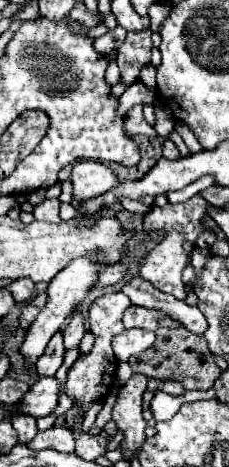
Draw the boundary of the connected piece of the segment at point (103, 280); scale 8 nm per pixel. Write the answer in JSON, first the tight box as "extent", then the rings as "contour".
{"extent":[96,264,126,288],"contour":[[[114,264],[114,266],[108,266],[106,270],[102,270],[102,272],[100,272],[100,280],[98,280],[96,288],[110,286],[110,284],[116,284],[118,280],[122,280],[122,278],[124,278],[124,274],[126,274],[126,268],[124,268],[124,266],[118,266],[118,264]]]}

